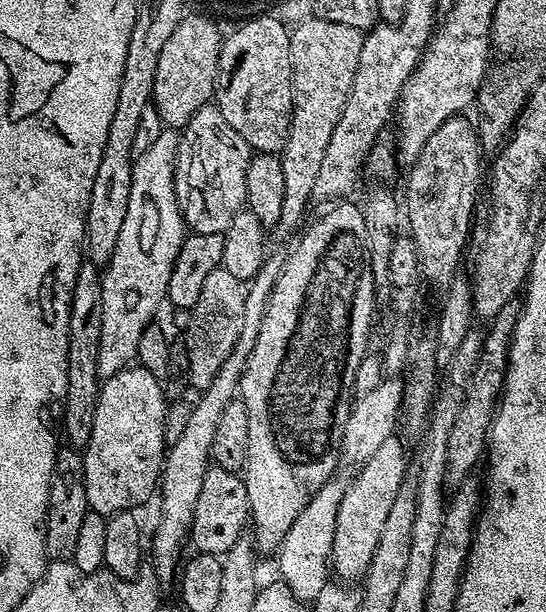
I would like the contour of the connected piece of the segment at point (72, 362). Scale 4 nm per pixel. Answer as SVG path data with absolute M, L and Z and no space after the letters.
M82 262L75 278L75 290L69 307L69 337L67 338L67 394L63 405L63 436L72 447L81 450L89 443L91 426L95 422L95 406L99 391L97 358L99 334L103 330L102 269L98 265Z

